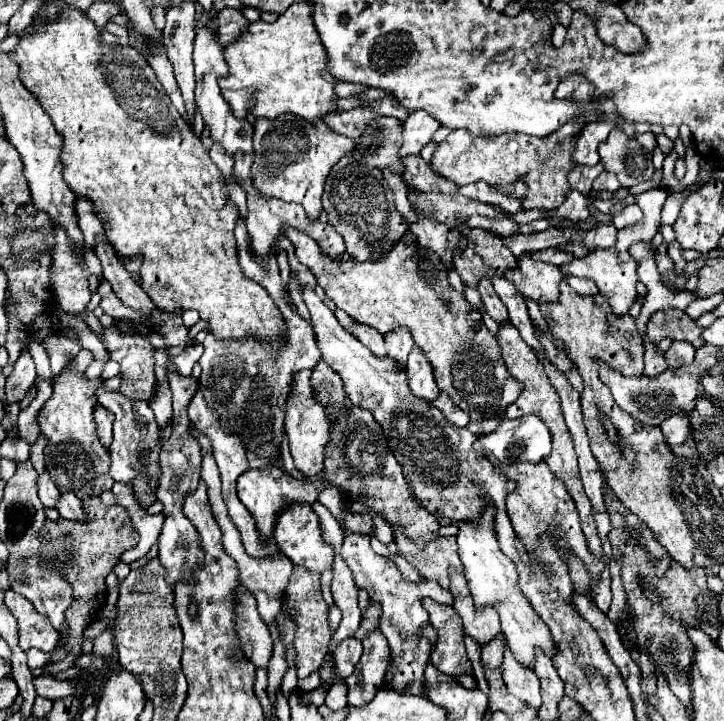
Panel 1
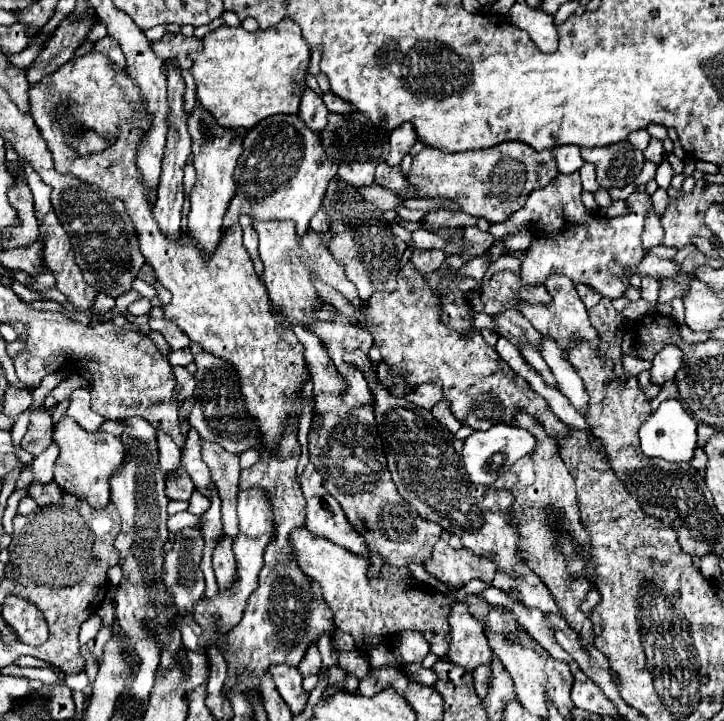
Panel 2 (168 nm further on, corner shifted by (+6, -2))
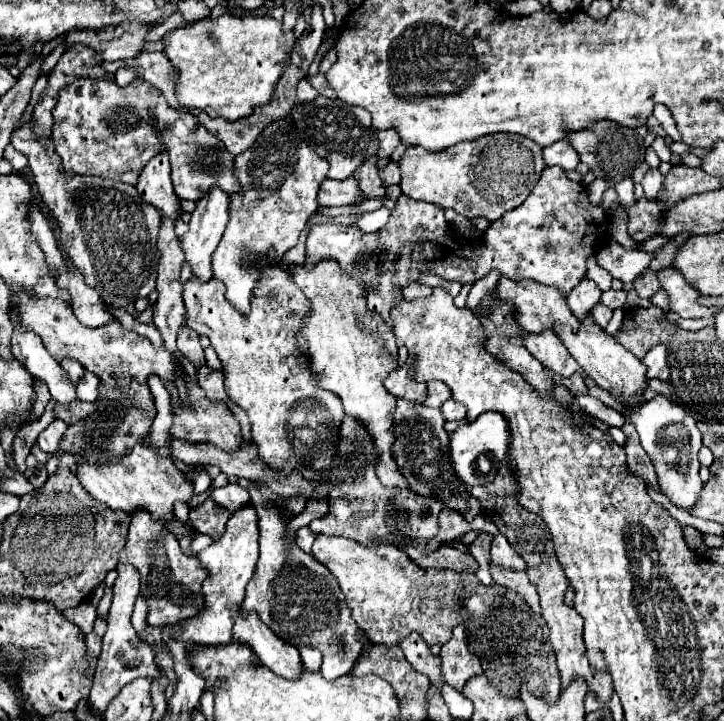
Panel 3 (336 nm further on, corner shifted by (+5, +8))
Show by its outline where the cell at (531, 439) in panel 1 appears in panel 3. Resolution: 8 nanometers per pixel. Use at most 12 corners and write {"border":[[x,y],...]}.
{"border":[[484,412],[450,434],[454,472],[468,486],[494,478],[510,426]]}

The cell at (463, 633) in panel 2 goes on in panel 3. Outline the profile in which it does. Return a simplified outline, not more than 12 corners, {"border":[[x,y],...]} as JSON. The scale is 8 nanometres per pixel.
{"border":[[464,624],[440,652],[444,680],[462,690],[482,672],[482,658],[468,650]]}

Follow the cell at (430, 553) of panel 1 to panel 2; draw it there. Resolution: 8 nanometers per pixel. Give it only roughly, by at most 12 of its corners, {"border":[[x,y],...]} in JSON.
{"border":[[445,540],[433,548],[425,570],[461,586],[473,578],[491,584],[497,566]]}

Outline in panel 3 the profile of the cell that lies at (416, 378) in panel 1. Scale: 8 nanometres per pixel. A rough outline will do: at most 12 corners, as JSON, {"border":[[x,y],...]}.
{"border":[[444,382],[428,384],[422,404],[440,408],[450,398],[450,388]]}

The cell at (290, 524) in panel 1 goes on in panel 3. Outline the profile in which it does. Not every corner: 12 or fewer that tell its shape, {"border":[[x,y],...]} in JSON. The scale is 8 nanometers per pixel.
{"border":[[316,534],[374,644],[466,622],[502,692],[558,698],[550,628],[516,592],[398,546]]}

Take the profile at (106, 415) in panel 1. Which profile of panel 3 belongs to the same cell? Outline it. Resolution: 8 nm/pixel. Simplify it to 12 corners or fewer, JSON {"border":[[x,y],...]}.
{"border":[[14,324],[12,354],[48,384],[58,404],[78,400],[76,384],[42,340]]}

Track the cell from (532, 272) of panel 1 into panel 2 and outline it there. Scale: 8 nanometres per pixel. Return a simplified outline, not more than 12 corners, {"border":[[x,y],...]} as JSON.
{"border":[[565,276],[545,288],[551,304],[519,304],[543,336],[569,350],[575,338],[597,348],[587,308]]}

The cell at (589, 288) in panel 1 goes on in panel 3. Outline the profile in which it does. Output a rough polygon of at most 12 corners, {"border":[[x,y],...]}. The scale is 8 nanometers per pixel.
{"border":[[582,280],[570,294],[568,306],[582,318],[600,302],[600,288]]}

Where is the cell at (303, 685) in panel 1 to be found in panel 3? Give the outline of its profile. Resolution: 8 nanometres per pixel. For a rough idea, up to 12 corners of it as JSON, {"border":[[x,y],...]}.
{"border":[[300,648],[304,670],[320,672],[322,654],[312,648]]}

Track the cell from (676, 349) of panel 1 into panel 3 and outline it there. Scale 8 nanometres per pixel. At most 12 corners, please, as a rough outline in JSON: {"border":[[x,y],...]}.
{"border":[[656,344],[644,358],[648,378],[668,380],[668,350]]}

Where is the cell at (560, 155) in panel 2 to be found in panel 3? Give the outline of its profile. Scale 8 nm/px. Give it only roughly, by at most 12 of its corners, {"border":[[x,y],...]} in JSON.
{"border":[[568,140],[544,148],[548,166],[574,170],[580,158]]}

